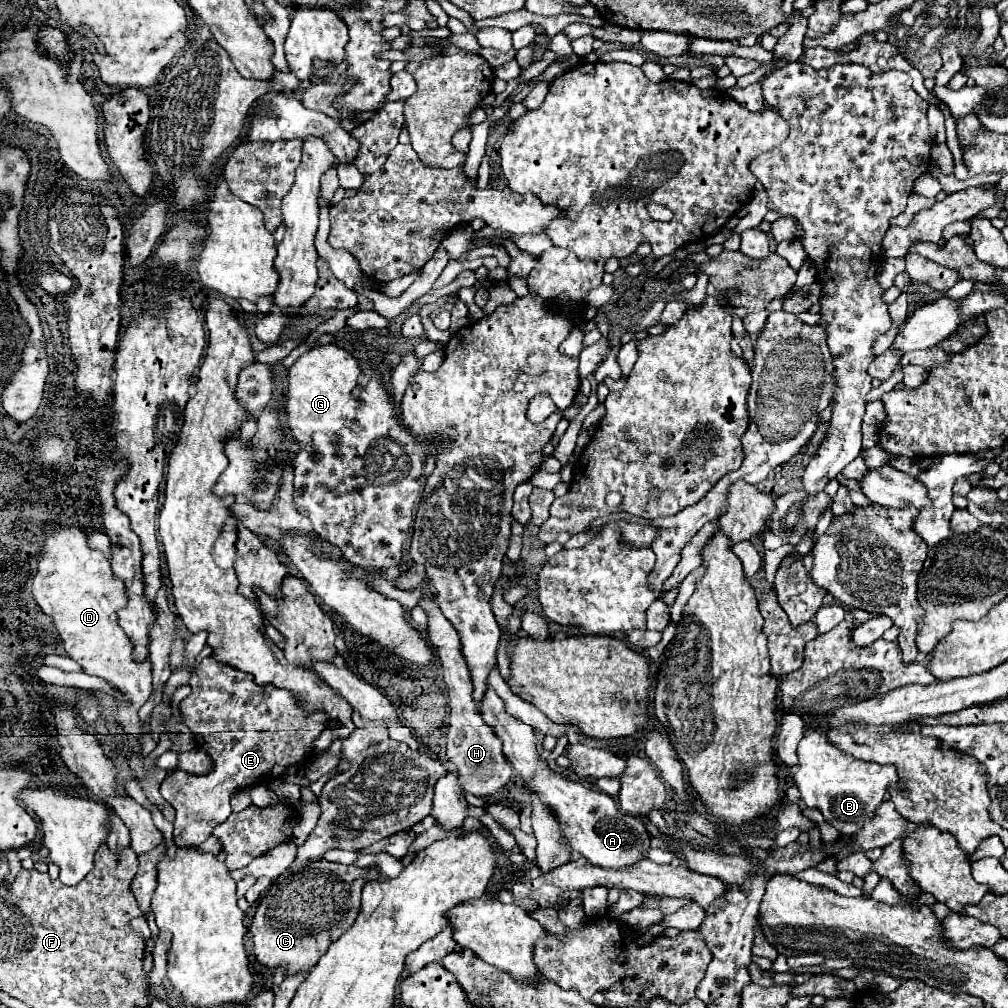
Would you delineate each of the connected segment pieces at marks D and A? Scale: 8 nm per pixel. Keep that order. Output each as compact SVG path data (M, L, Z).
M59 529L55 531L51 537L47 537L47 541L43 543L43 551L41 557L43 561L39 561L41 565L37 565L37 575L33 579L33 597L37 601L37 605L43 609L43 613L51 615L63 647L67 651L67 655L77 661L85 673L89 675L97 675L105 681L109 681L111 685L115 685L129 701L131 707L125 705L117 705L117 711L113 713L113 717L123 725L125 733L139 739L143 733L149 733L149 723L141 723L137 717L137 711L141 709L141 705L149 699L151 695L151 663L137 663L131 659L131 651L133 651L133 643L131 639L125 635L125 631L119 627L119 617L117 611L127 603L127 595L125 595L125 585L123 581L119 581L113 573L111 573L111 565L109 561L103 557L103 553L91 549L87 545L87 537L75 529Z
M491 687L487 689L487 695L479 711L483 721L489 727L493 727L497 737L503 741L503 753L509 759L509 763L519 771L525 785L555 811L557 819L563 823L563 831L575 853L589 859L589 863L607 869L633 867L635 863L645 859L645 853L651 849L651 835L639 817L619 811L619 803L611 795L553 773L537 753L537 737L533 727L511 717L503 707L503 699Z

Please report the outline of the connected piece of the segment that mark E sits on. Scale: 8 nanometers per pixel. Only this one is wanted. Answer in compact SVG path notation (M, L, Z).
M205 657L197 669L193 671L193 677L189 681L191 695L179 703L183 723L193 731L197 737L197 743L201 749L207 751L207 755L213 759L213 771L207 775L189 775L181 769L171 771L163 785L161 795L167 799L175 811L175 843L179 847L197 847L201 845L213 831L215 825L223 823L229 815L229 799L233 791L245 789L245 785L263 785L269 779L277 779L283 773L287 773L289 767L303 767L311 753L311 743L321 735L323 723L327 723L327 715L303 715L299 711L299 703L291 699L291 691L279 691L277 687L259 687L251 675L227 665L219 663L215 657Z

